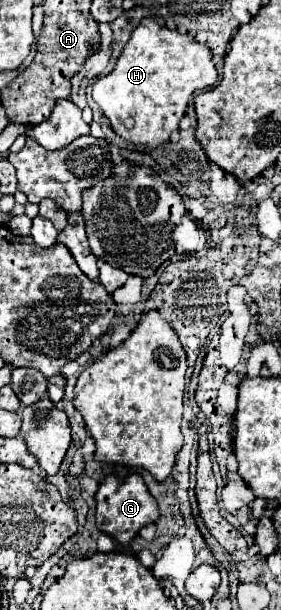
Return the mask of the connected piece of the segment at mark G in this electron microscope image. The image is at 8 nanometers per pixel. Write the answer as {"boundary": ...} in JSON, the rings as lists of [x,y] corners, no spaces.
{"boundary":[[[130,475],[124,481],[118,481],[116,477],[106,477],[96,491],[96,501],[98,501],[98,509],[96,509],[98,529],[102,533],[114,537],[122,545],[128,545],[142,527],[154,523],[160,517],[158,505],[154,501],[154,497],[148,493],[146,483],[140,475]]]}

